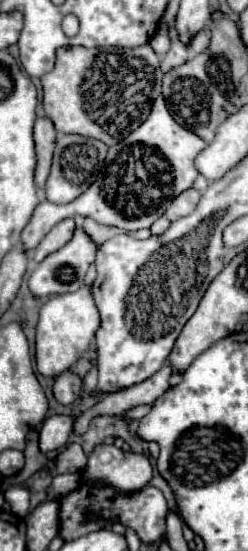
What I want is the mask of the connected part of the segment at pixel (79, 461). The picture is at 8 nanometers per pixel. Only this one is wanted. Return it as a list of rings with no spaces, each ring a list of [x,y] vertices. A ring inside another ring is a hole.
[[[73,444],[65,450],[65,458],[55,466],[57,472],[81,472],[87,464],[87,456],[79,444]]]

